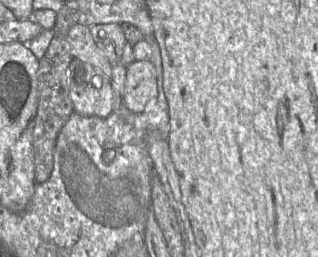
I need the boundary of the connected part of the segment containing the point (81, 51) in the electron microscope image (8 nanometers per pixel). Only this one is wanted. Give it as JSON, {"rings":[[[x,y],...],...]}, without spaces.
{"rings":[[[75,24],[67,33],[66,41],[73,58],[89,63],[110,79],[113,66],[96,46],[89,27]]]}

